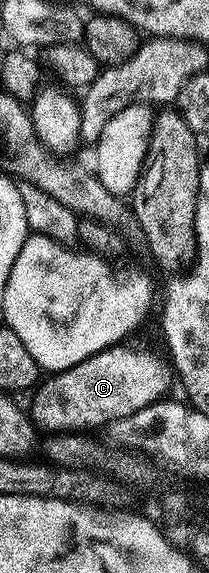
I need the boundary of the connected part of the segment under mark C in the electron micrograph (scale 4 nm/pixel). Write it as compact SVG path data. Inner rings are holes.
M121 342L78 362L78 366L51 373L48 381L45 379L35 389L36 397L30 407L31 423L45 428L43 431L48 434L78 434L82 428L98 430L116 419L136 414L151 403L158 403L171 393L168 391L172 388L172 380L174 384L174 368L161 356L148 348L135 348L132 342Z

